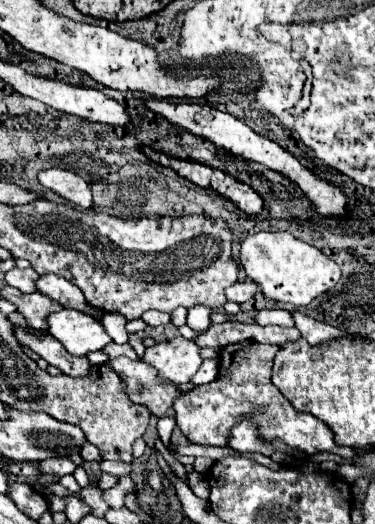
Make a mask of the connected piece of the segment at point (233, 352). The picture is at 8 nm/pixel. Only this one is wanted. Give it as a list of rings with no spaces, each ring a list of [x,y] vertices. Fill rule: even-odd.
[[[244,340],[238,344],[228,344],[220,352],[220,376],[210,384],[198,386],[190,392],[184,392],[180,400],[176,400],[176,422],[182,434],[192,444],[210,444],[210,446],[226,446],[228,430],[242,420],[244,414],[258,410],[250,422],[260,424],[260,432],[270,442],[286,442],[288,446],[300,448],[306,454],[318,452],[334,452],[346,458],[356,458],[356,452],[350,446],[338,446],[334,440],[334,432],[316,416],[296,412],[292,404],[280,394],[280,390],[272,384],[272,360],[278,352],[274,344],[260,344],[254,340]]]

